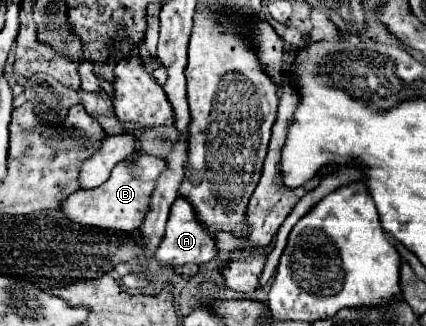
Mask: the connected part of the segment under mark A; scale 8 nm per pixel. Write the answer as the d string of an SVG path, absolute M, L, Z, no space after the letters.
M179 196L171 206L171 212L167 218L167 230L165 230L165 236L157 248L157 260L163 266L179 266L179 264L189 264L189 262L191 264L205 264L205 262L213 260L215 254L217 254L217 248L215 248L213 236L207 232L203 222L199 222L191 202Z

